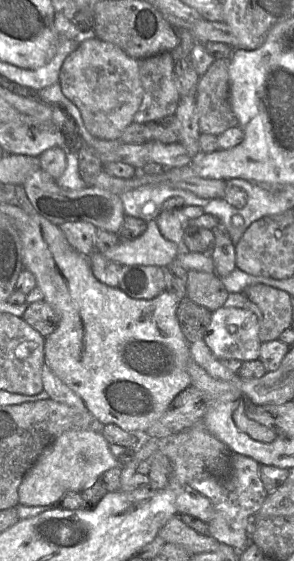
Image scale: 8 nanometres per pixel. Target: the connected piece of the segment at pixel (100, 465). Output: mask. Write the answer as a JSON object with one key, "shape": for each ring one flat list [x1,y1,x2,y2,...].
{"shape":[[71,429,55,438,39,455,24,475,18,488,19,504,47,506,55,504,67,492,81,492,91,486,107,470,118,467,119,461,110,451,110,444,101,432]]}

